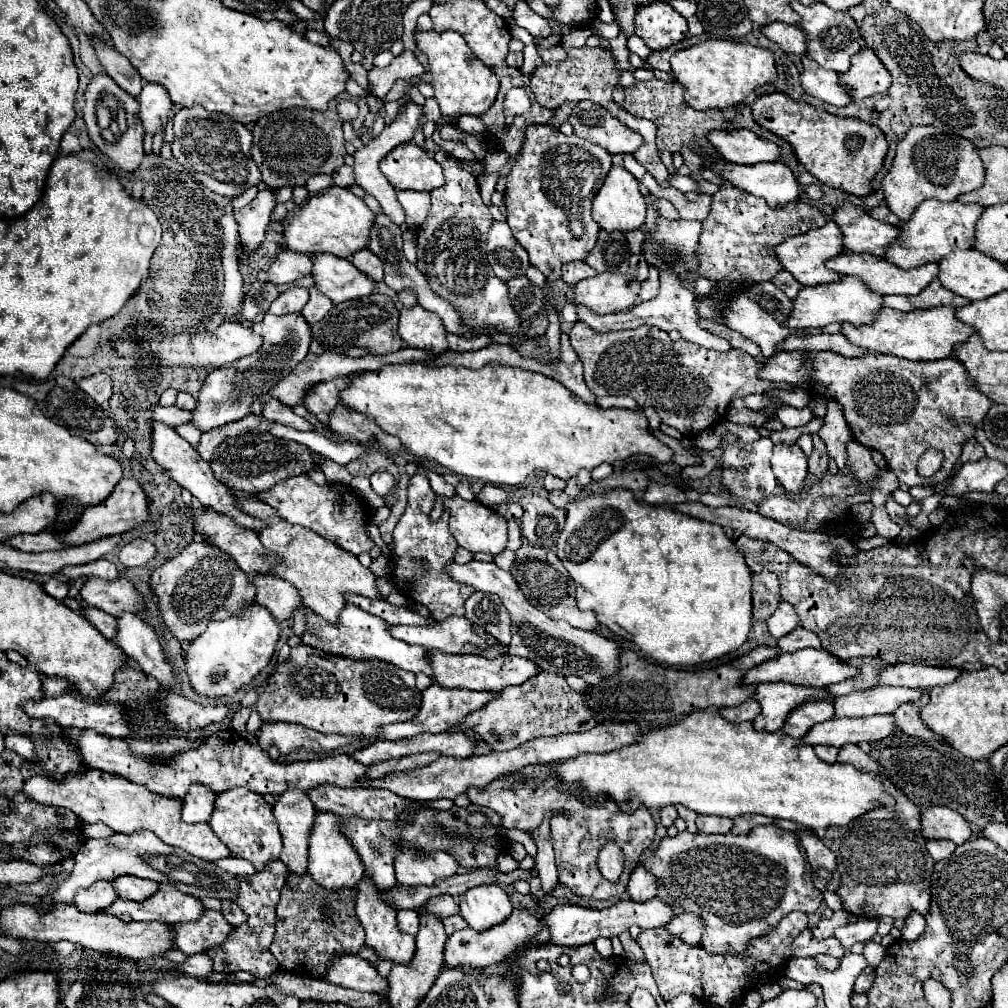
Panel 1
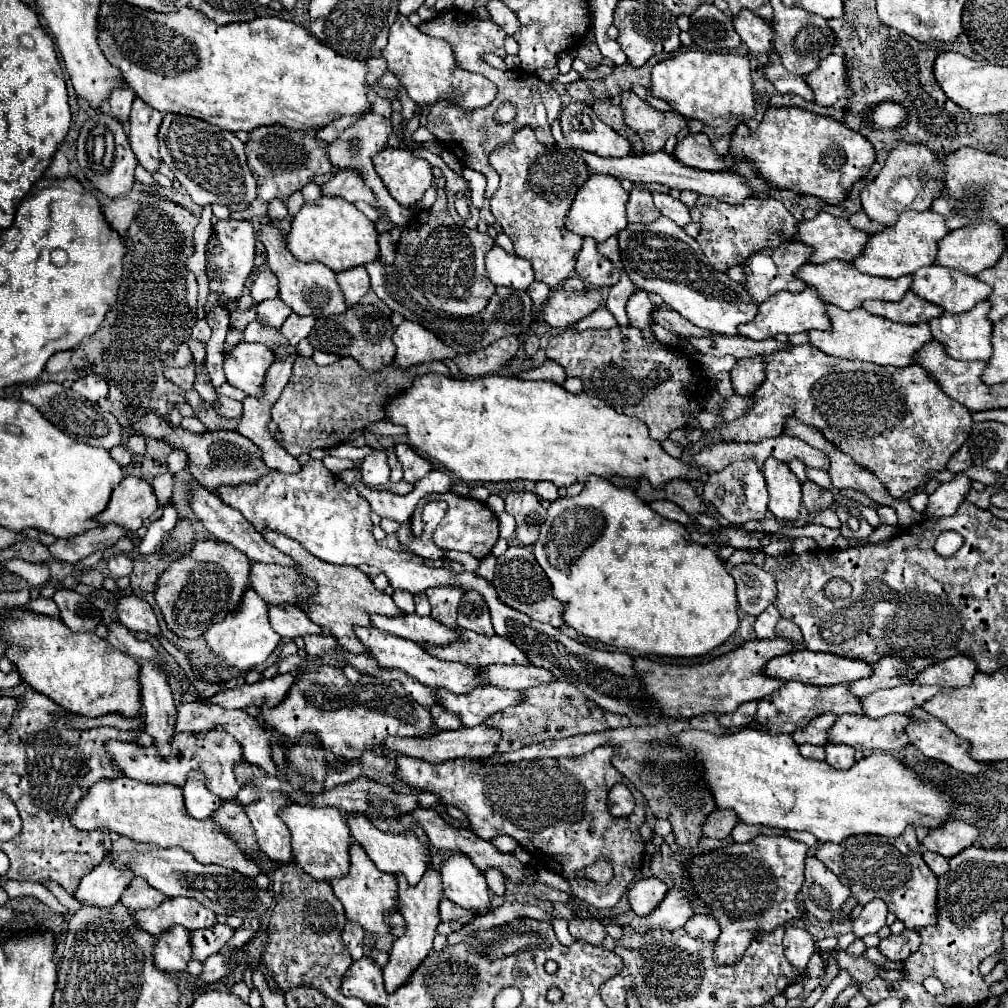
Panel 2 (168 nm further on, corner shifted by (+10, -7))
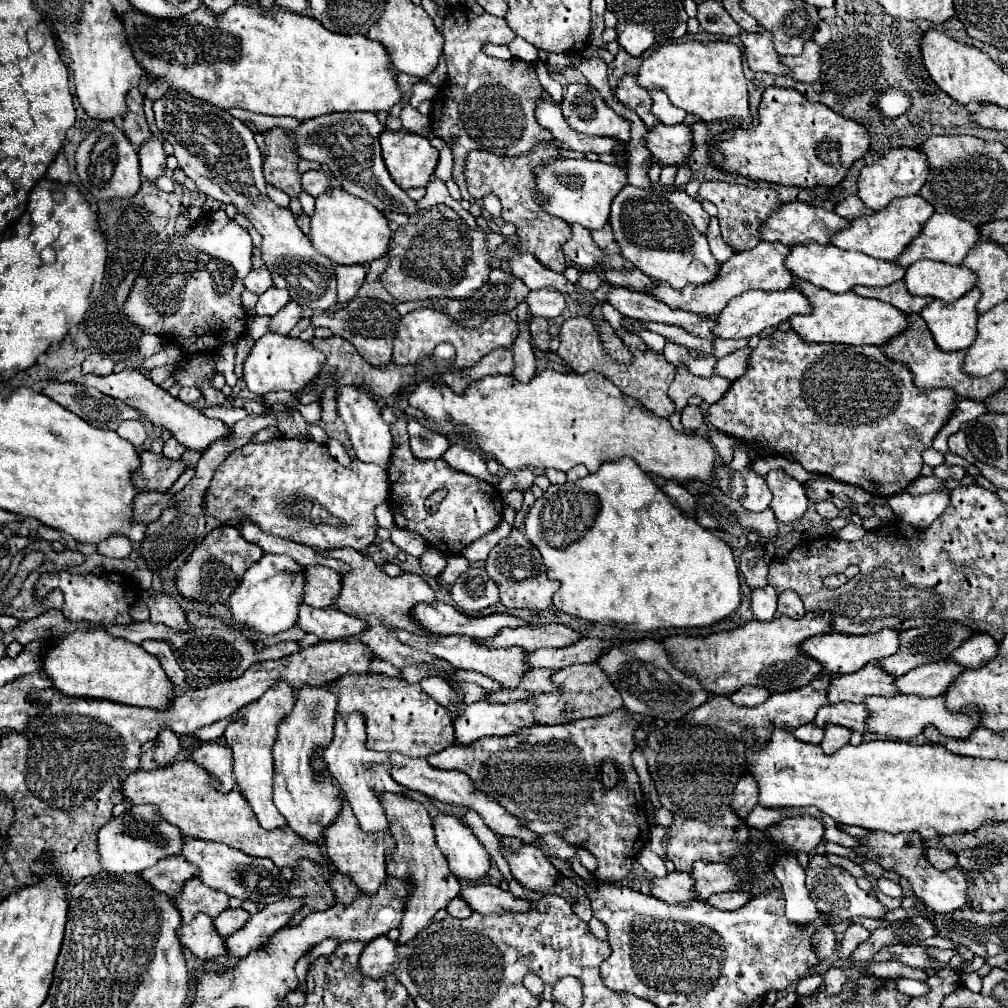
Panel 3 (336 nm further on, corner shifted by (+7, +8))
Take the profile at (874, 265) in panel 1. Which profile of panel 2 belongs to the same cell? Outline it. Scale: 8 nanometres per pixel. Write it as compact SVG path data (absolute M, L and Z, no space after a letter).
M829 260L825 264L805 264L799 272L795 272L795 276L799 276L803 282L807 282L809 286L817 288L817 292L821 292L821 296L843 308L843 310L855 310L861 308L865 300L887 300L887 302L899 302L905 298L907 290L913 284L913 276L901 276L901 278L877 278L877 276L869 276L863 272L857 272L857 268L851 262L841 262L841 260Z

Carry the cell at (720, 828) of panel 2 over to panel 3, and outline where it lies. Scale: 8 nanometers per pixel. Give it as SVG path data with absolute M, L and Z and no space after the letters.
M742 777L736 785L736 793L732 797L732 807L738 811L740 817L748 817L748 813L756 807L758 803L758 783L754 777Z

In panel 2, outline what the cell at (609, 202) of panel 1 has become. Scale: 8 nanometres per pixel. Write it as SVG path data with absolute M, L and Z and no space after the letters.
M593 174L591 180L583 188L579 188L575 202L571 206L571 212L567 214L567 228L579 236L591 236L597 242L605 242L609 236L617 236L623 228L627 228L627 208L629 194L621 188L621 182L615 180L613 176L601 176Z

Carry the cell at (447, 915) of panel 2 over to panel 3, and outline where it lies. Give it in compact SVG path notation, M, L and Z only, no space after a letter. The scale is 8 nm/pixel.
M470 885L464 887L460 895L480 915L526 913L532 905L532 901L514 897L510 891L502 891L500 887L494 885Z

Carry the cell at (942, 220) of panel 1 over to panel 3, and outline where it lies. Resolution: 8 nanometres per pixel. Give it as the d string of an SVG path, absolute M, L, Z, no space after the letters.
M920 195L898 197L898 199L892 199L882 211L876 211L868 217L862 215L862 217L852 219L848 229L842 229L830 237L830 243L840 249L852 249L852 251L866 253L874 259L894 261L906 249L906 245L910 245L912 237L916 237L916 233L922 231L926 219L932 213L934 209L930 209L930 203L926 203Z

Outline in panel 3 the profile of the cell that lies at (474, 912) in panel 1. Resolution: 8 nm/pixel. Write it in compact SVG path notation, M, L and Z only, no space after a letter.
M438 811L432 819L436 845L448 859L458 879L482 879L490 869L490 857L474 833L454 815Z

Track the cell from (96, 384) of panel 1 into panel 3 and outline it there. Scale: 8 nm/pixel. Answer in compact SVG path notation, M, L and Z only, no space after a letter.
M90 355L84 363L82 363L82 373L84 375L110 375L114 371L114 361L110 357L102 357L102 355Z

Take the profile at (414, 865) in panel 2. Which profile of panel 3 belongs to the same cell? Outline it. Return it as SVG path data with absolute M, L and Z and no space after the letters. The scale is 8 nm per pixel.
M336 713L334 721L334 737L332 743L324 749L324 763L334 779L334 783L342 789L346 795L348 803L352 805L352 811L360 823L360 827L366 833L376 833L376 831L388 831L390 821L382 813L382 805L378 803L378 797L374 791L390 791L390 793L408 793L408 789L402 789L392 777L390 777L390 757L386 753L370 751L366 747L366 723L362 713L348 713L340 715Z

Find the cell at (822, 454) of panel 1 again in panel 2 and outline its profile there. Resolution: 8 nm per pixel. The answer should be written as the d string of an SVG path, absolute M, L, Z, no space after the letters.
M801 482L801 490L803 490L803 504L809 512L817 510L817 508L827 508L831 506L833 500L833 492L825 490L821 486L817 486L815 482Z

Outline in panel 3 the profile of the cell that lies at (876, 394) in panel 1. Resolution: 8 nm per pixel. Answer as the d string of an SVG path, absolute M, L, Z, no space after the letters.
M776 331L770 337L760 339L758 347L752 349L750 357L748 357L748 369L746 373L736 379L730 389L726 391L726 395L716 401L714 405L710 405L708 409L708 421L712 427L716 427L718 431L740 439L746 445L758 443L764 455L772 455L778 453L782 457L788 457L796 463L800 463L806 471L816 473L816 475L826 475L832 477L834 481L842 481L848 485L856 485L862 487L864 491L878 495L878 497L892 497L898 495L902 491L906 491L906 487L920 475L922 469L922 451L932 447L932 439L934 435L942 429L944 421L948 421L948 415L954 409L954 393L950 393L950 389L914 389L914 381L910 377L908 369L902 369L902 365L894 365L894 361L886 361L886 357L882 357L882 351L874 345L832 345L832 343L822 343L822 345L806 345L794 331Z

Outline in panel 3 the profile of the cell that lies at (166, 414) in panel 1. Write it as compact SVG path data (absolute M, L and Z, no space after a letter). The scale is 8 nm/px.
M220 405L220 407L206 407L202 413L206 413L208 417L220 419L228 427L232 427L236 421L240 421L240 419L244 419L248 415L244 409L234 409L234 407L224 407L224 405Z

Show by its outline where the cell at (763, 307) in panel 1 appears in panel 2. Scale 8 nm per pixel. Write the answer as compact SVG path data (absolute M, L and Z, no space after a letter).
M661 216L651 224L629 224L617 234L621 262L637 288L657 294L665 304L685 316L699 328L711 334L741 336L739 326L755 320L759 304L745 286L733 282L727 274L717 272L707 264L699 244L683 232L673 220Z

